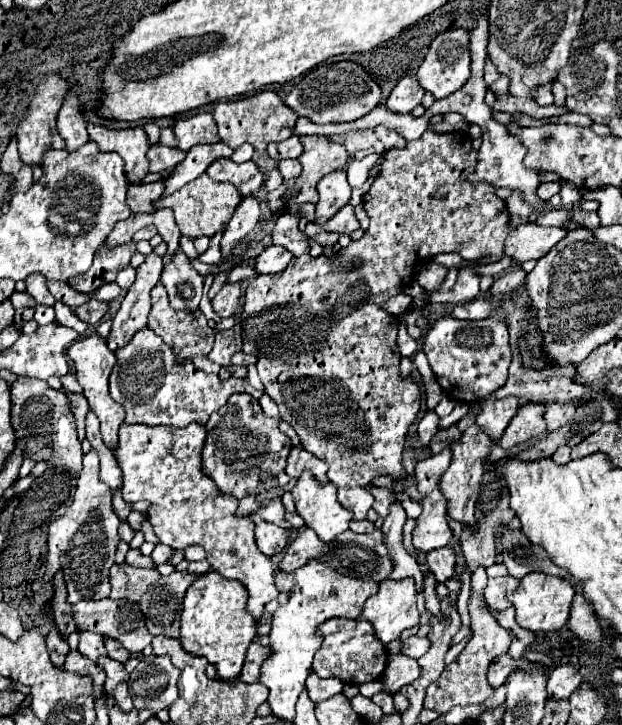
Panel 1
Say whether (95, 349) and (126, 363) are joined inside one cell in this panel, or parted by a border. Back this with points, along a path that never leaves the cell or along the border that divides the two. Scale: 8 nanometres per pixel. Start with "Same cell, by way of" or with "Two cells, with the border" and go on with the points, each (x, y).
Two cells, with the border (115, 352), (116, 363), (109, 377), (110, 396), (113, 398), (113, 401), (120, 403), (124, 412), (126, 412), (124, 422)

